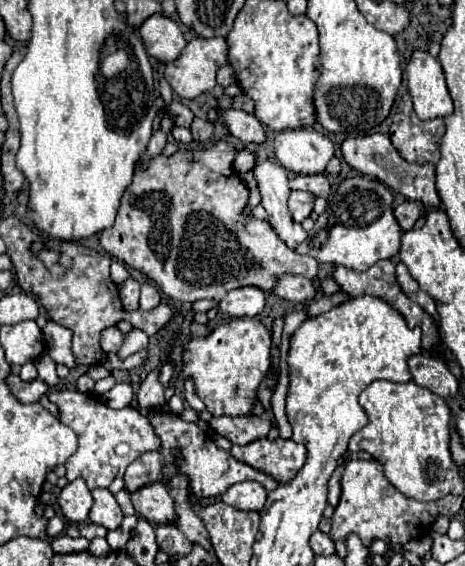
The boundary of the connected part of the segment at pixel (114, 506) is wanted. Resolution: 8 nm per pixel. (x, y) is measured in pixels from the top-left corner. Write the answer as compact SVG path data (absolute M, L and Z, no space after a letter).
M107 488L93 490L93 508L89 512L89 520L105 526L107 530L115 530L123 522L123 512L115 500L115 496Z

